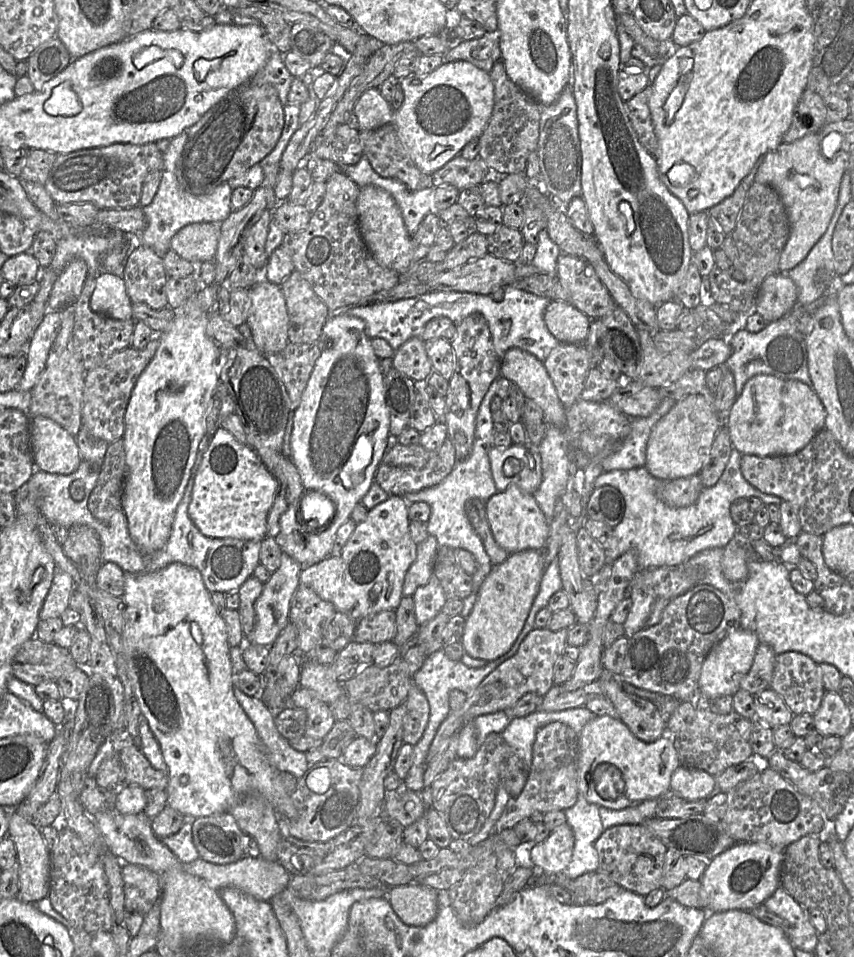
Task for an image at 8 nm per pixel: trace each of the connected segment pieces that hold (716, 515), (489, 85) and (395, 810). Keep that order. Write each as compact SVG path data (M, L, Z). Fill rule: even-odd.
M730 459L718 482L712 487L704 487L696 502L690 506L673 508L666 505L657 497L657 489L660 484L668 481L671 480L655 478L649 473L645 466L629 470L603 472L595 479L595 488L601 486L616 488L622 495L625 505L622 521L613 528L614 537L612 547L605 550L607 564L612 565L617 558L631 549L636 552L639 570L684 564L701 551L711 548L725 548L733 540L737 531L737 525L735 525L731 518L730 506L734 500L738 498L748 499L750 497L756 497L759 498L764 505L774 504L777 506L782 502L779 497L763 493L749 484L742 475L740 465L737 471L732 472Z
M467 61L441 63L431 73L418 77L409 75L397 81L404 95L402 106L394 112L391 122L402 144L415 165L425 174L432 175L454 157L471 140L479 138L487 126L494 107L494 86L488 72Z
M401 785L395 791L387 791L384 814L386 818L398 821L403 828L413 824L425 814L420 792Z

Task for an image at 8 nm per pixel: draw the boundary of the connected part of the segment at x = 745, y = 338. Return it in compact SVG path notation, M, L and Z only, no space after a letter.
M786 316L782 317L781 319L777 320L777 321L768 323L766 325L766 327L758 333L751 333L748 330L746 330L745 328L742 328L729 337L713 337L713 338L728 338L728 342L732 348L732 354L726 361L724 368L730 370L733 373L734 381L735 381L735 388L736 388L736 398L741 394L745 383L750 378L752 378L753 376L756 376L756 375L761 375L761 374L772 375L772 376L776 376L781 379L786 379L786 380L790 380L790 379L799 380L799 381L807 384L810 387L812 386L811 379L810 379L809 372L808 372L808 366L807 366L807 349L806 349L806 344L805 344L805 339L804 339L805 337L796 330L796 328L792 325L790 320L788 318L786 318Z

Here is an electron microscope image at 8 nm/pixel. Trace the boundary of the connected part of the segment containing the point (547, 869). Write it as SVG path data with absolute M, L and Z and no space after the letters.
M568 823L554 828L548 837L528 851L533 869L547 875L561 875L572 859L574 834Z

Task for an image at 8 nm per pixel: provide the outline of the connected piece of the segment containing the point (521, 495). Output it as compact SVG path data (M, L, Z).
M510 485L485 502L486 516L495 541L510 554L539 550L542 552L549 536L549 522L536 502L534 495Z

